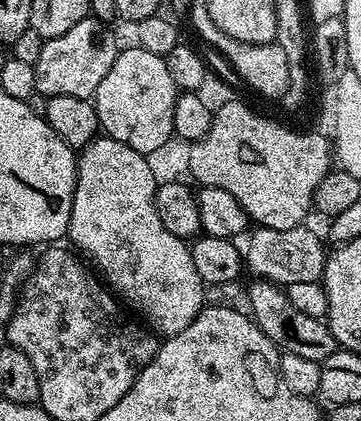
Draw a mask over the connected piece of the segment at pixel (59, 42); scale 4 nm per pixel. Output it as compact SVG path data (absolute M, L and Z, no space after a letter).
M87 16L71 31L63 31L63 35L55 35L44 42L39 59L31 66L33 81L48 99L55 95L71 95L75 99L93 99L97 96L99 83L111 71L111 63L115 63L119 52L117 37L110 26L95 16Z

